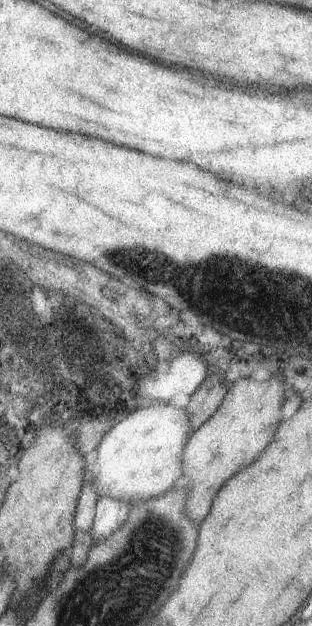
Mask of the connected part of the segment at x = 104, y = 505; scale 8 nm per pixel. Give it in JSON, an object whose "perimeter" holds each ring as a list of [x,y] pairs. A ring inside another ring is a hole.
{"perimeter":[[[99,496],[96,501],[94,520],[91,527],[93,542],[116,530],[127,517],[130,506],[131,503],[126,501]]]}

